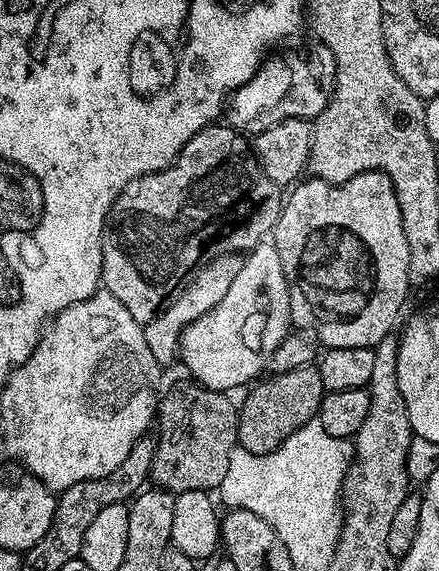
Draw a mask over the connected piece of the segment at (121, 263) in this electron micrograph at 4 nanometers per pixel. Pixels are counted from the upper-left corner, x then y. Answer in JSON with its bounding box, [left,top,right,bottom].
[102,124,281,324]

